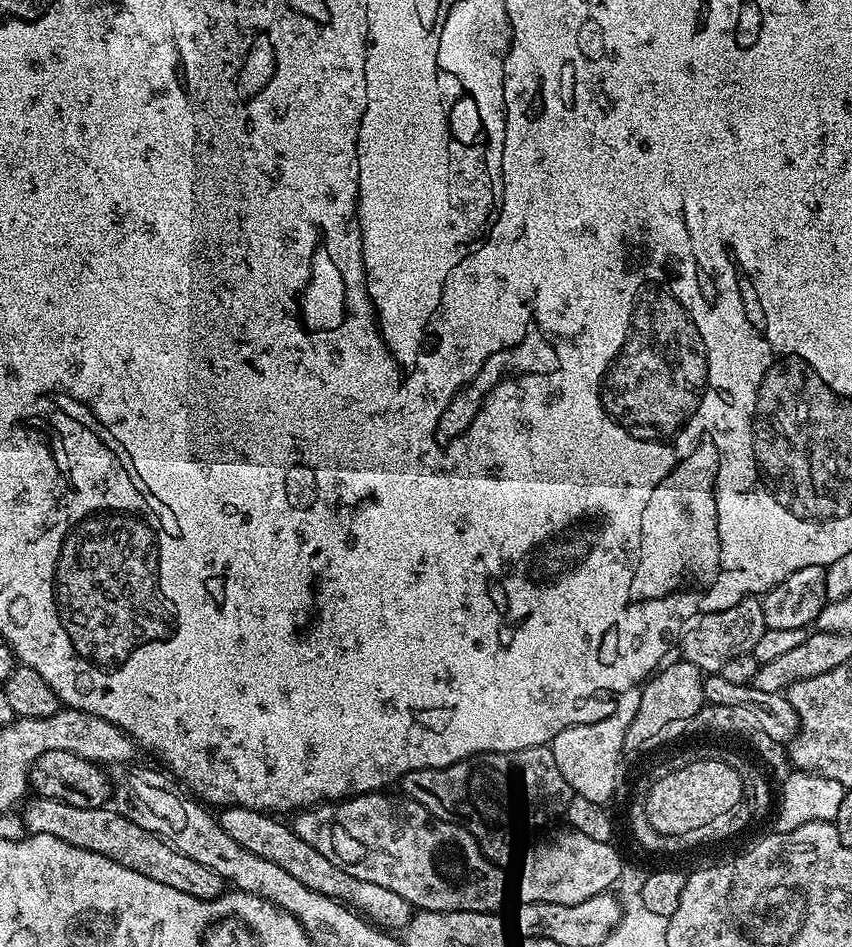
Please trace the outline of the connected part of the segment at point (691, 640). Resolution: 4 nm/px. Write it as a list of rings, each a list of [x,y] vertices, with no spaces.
[[[755,595],[744,596],[734,606],[717,612],[700,612],[683,621],[679,655],[698,666],[704,674],[724,668],[735,656],[751,653],[765,630],[762,603]]]

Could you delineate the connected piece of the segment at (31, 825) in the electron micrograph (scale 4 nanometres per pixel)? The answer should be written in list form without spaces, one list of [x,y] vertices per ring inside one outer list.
[[[43,798],[29,799],[27,804],[24,820],[28,823],[29,833],[54,834],[54,838],[62,838],[62,842],[70,842],[70,846],[102,854],[138,874],[146,874],[146,878],[154,878],[154,882],[162,882],[162,886],[182,890],[182,894],[190,894],[199,900],[215,898],[225,891],[225,880],[214,870],[186,857],[163,837],[147,832],[124,816],[117,815],[111,807],[79,808]]]

